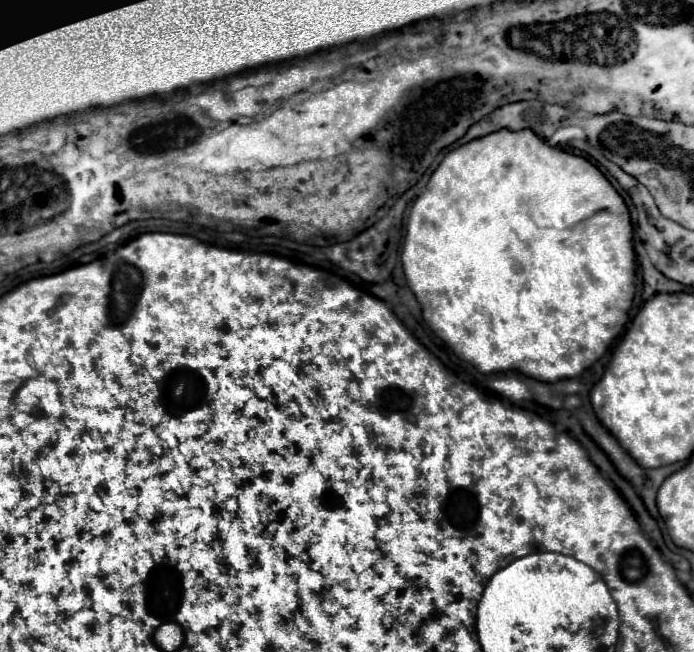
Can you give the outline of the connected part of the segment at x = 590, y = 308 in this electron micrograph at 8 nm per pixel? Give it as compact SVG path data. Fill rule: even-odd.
M509 129L499 133L507 133L507 135L491 133L487 137L473 139L447 153L445 159L435 169L435 173L431 175L425 193L421 193L415 199L409 211L405 245L401 253L405 279L421 305L421 315L429 325L429 329L441 341L445 341L455 351L457 357L469 361L481 373L495 373L495 371L521 367L523 375L529 375L527 369L533 367L533 379L537 381L553 383L559 379L577 377L585 369L589 369L597 359L603 357L603 353L609 349L611 343L615 342L627 323L627 311L635 295L635 283L633 283L635 251L633 251L633 229L631 229L629 209L621 199L621 195L605 179L605 175L587 159L547 145L531 129L519 131L521 135L513 135L513 131Z

